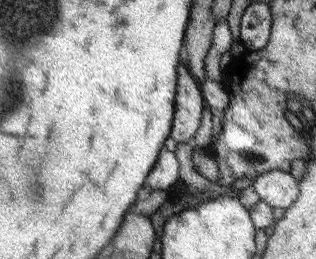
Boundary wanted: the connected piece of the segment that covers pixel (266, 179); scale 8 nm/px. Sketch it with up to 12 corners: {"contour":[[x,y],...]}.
{"contour":[[274,169],[252,188],[272,208],[288,210],[300,194],[290,173]]}

